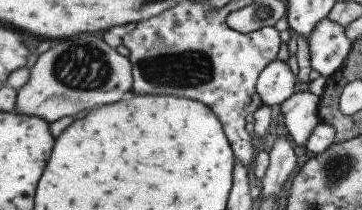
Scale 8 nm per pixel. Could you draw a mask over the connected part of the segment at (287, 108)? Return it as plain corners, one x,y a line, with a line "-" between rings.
315,90
293,92
279,105
283,124
290,129
295,145
303,146
317,121
318,93

